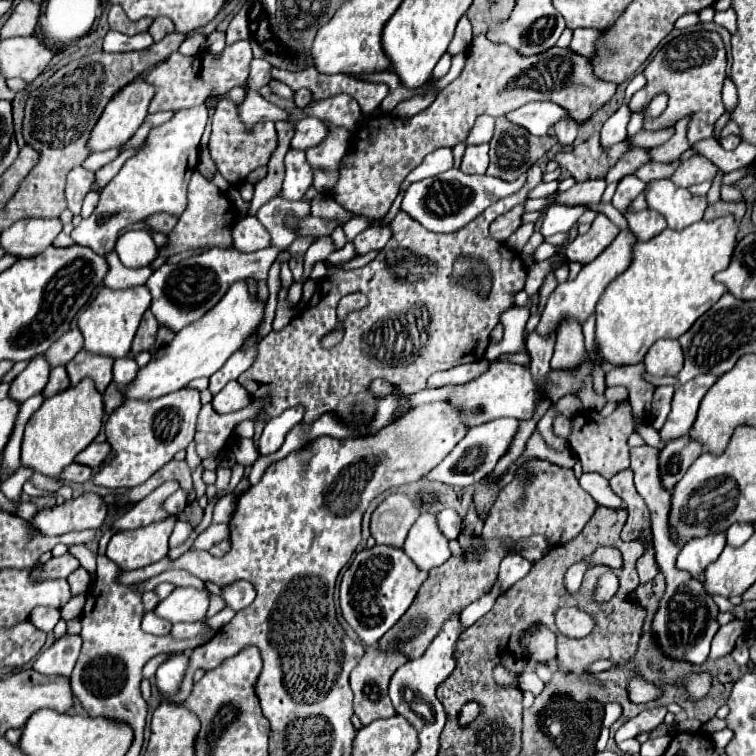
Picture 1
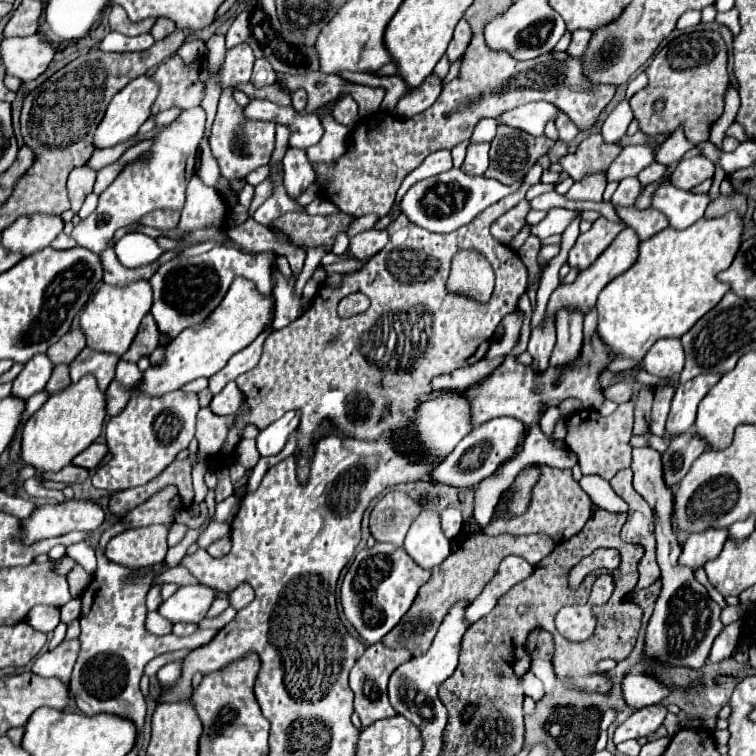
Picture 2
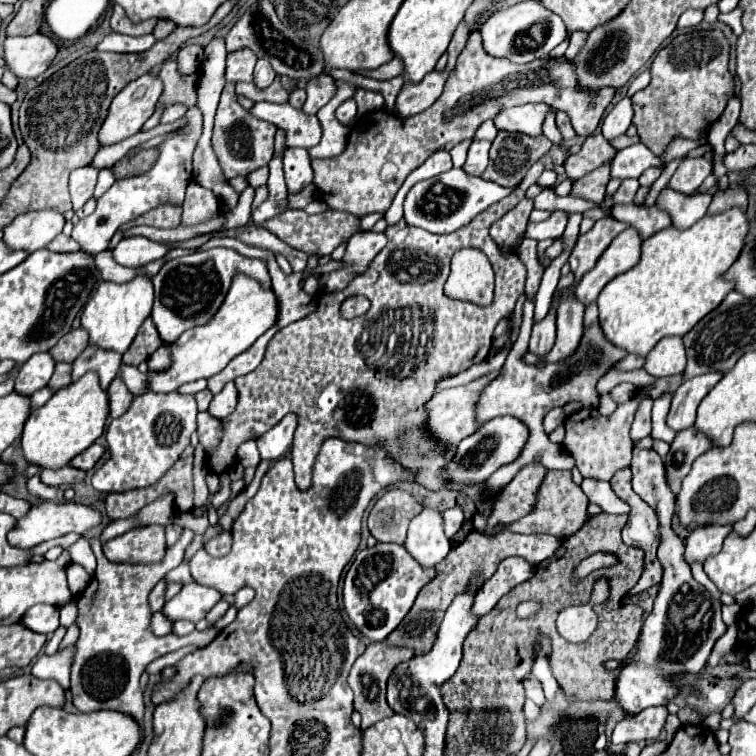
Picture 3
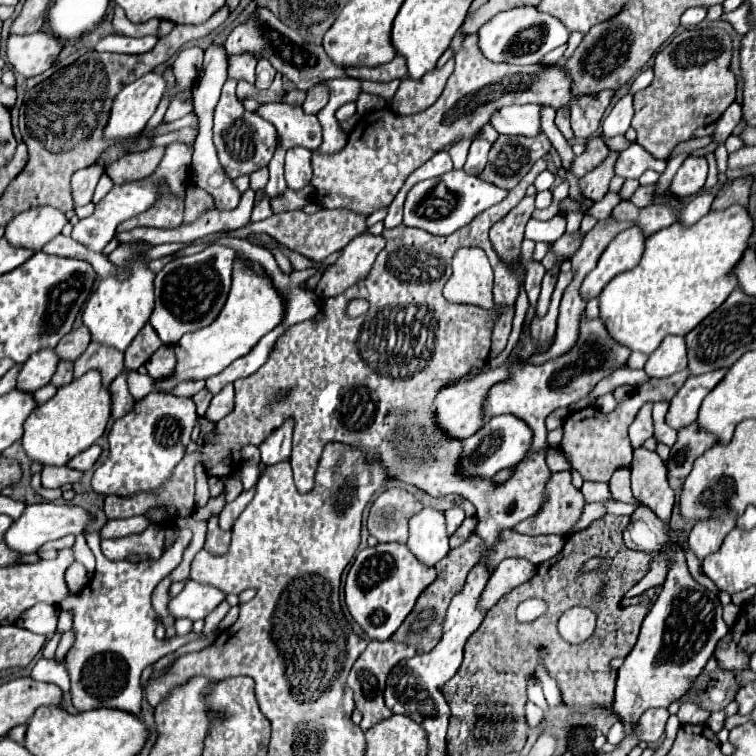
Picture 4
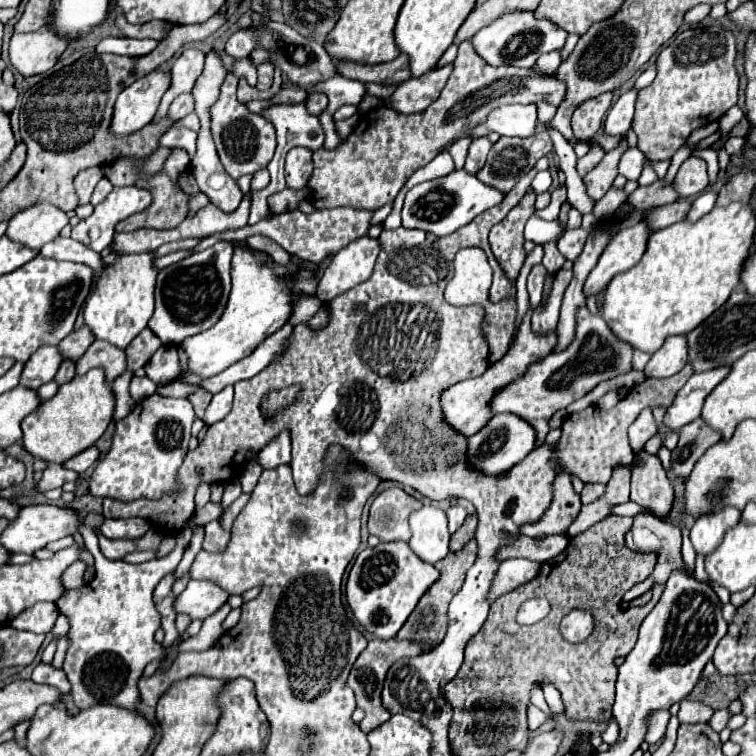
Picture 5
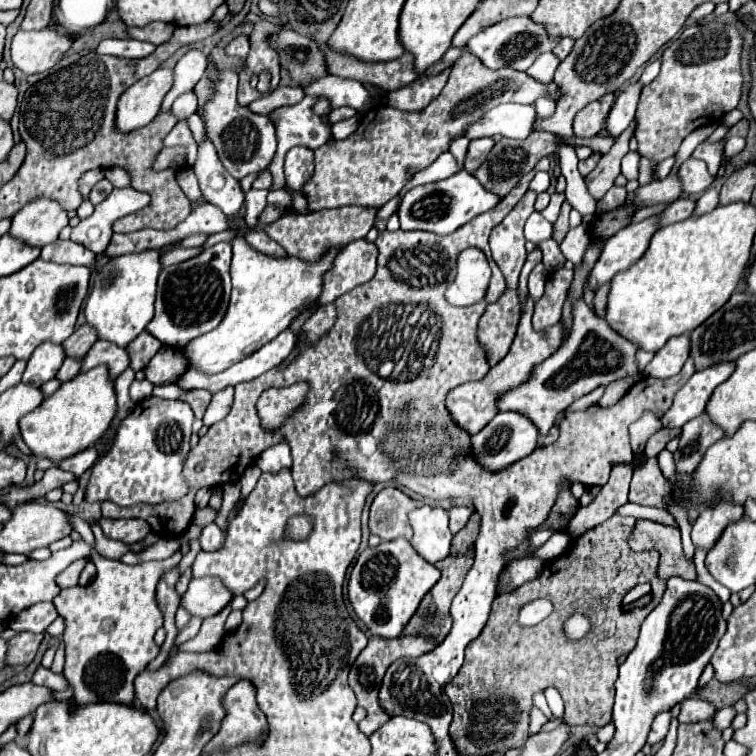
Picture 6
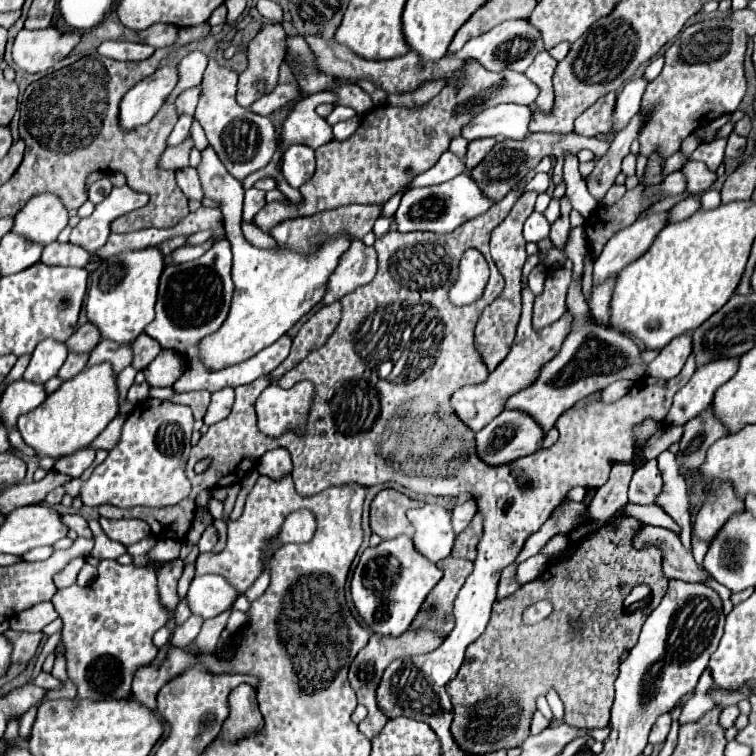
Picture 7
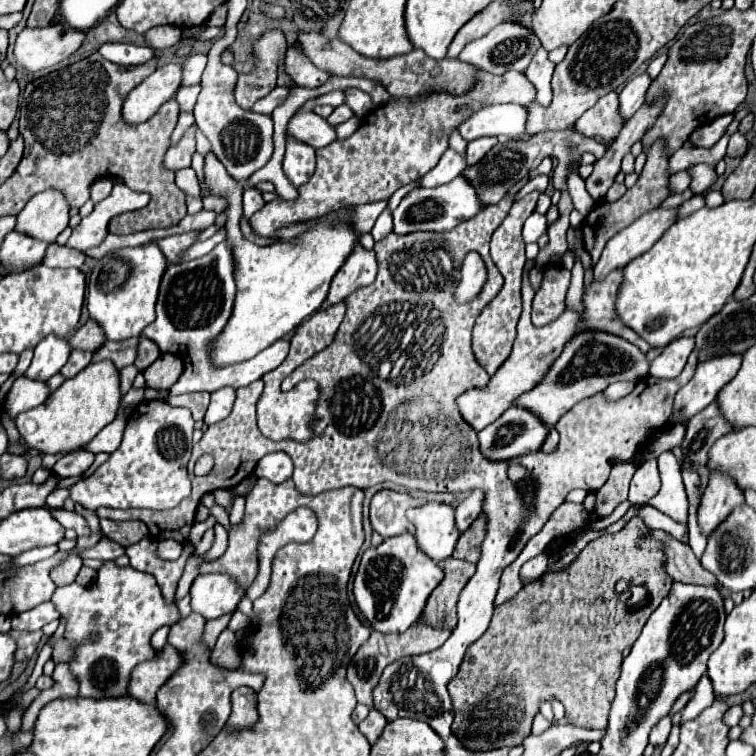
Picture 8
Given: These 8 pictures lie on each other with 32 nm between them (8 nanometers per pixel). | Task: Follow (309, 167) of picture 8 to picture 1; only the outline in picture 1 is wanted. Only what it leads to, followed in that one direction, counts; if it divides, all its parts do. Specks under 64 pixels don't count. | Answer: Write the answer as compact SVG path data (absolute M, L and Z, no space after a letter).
M290 150L286 156L286 176L280 196L286 200L302 200L312 186L312 168L304 158L304 152Z

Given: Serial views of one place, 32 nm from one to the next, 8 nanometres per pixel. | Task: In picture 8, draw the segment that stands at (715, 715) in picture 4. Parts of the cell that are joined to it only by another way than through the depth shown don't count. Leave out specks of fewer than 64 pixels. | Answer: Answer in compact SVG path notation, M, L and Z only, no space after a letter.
M731 706L725 713L723 720L729 727L733 727L738 725L738 722L740 721L742 715L743 711L741 706Z

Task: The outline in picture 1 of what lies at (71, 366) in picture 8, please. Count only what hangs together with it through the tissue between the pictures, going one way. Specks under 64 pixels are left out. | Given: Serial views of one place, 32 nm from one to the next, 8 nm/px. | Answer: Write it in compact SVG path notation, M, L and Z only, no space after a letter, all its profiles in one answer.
M56 366L56 368L50 370L50 378L48 378L46 388L42 390L42 396L44 396L44 398L50 398L50 396L66 390L68 386L70 386L70 380L68 380L66 368L64 368L64 366Z

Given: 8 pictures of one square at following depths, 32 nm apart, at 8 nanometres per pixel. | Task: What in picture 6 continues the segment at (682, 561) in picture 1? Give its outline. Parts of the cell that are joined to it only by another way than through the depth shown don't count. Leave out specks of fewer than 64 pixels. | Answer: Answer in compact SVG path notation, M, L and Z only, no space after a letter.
M720 502L696 518L692 526L692 542L696 548L704 548L706 552L716 546L716 540L720 540L720 534L726 530L726 526L734 524L742 518L742 506Z

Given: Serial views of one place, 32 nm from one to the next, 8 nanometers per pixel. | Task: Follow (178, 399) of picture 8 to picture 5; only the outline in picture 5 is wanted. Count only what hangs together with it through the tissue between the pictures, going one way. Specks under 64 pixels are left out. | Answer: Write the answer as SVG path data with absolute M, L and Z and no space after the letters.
M201 388L198 390L198 392L190 394L190 400L194 402L196 416L198 416L198 418L202 418L202 416L204 416L204 410L208 408L208 404L210 404L210 400L212 400L212 394L210 394L208 390Z

